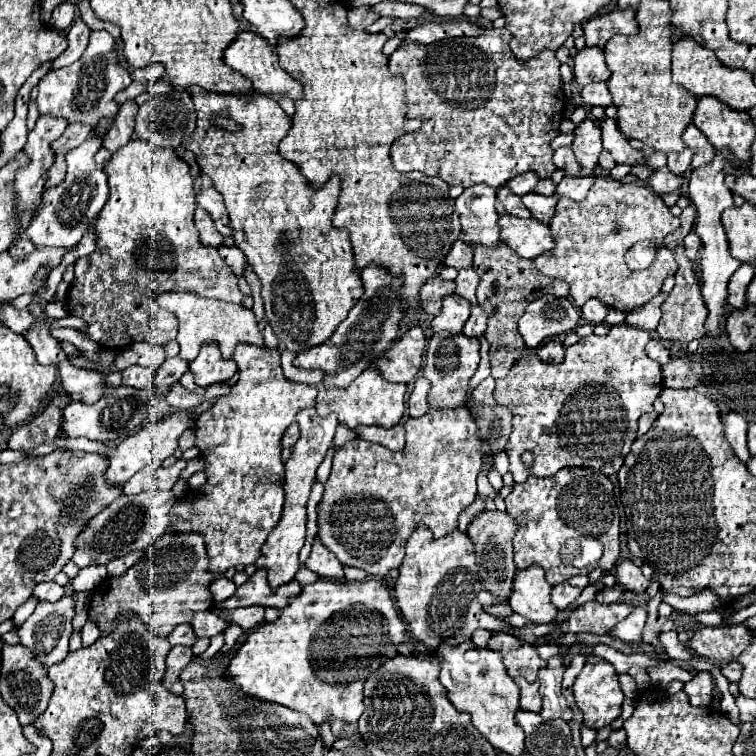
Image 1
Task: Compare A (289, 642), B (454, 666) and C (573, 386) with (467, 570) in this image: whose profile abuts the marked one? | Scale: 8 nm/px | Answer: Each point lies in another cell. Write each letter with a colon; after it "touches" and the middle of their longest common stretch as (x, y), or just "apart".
A: touches (401, 615)
B: touches (451, 644)
C: apart

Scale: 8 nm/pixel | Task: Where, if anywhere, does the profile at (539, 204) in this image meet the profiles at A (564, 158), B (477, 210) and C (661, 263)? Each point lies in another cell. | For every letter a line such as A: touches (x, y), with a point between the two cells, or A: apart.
A: apart
B: apart
C: touches (555, 210)

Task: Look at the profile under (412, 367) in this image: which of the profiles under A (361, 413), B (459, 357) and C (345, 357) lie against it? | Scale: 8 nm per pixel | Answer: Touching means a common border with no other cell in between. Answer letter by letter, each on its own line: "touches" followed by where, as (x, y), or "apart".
A: touches (387, 379)
B: touches (423, 357)
C: touches (391, 344)

